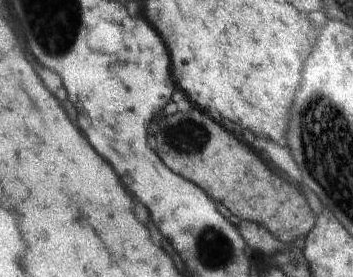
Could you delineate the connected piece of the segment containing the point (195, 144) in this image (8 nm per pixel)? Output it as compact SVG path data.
M192 107L192 111L178 111L160 119L154 141L156 155L170 171L200 185L214 201L226 205L238 219L250 219L264 225L268 232L283 242L301 241L317 222L317 216L298 189L278 175L274 177L254 151L196 107Z

